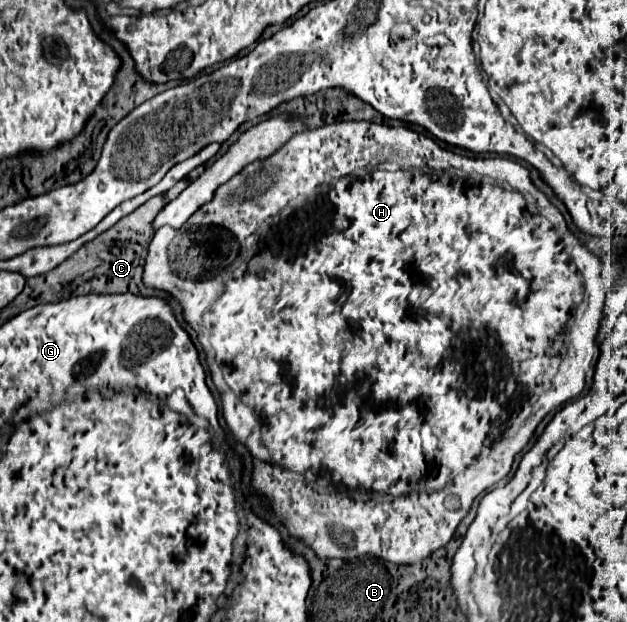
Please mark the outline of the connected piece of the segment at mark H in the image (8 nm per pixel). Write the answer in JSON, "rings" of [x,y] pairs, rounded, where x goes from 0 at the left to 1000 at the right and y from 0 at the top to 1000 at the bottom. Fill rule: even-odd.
{"rings":[[[542,195],[542,198],[530,198],[530,201],[517,201],[517,204],[510,204],[510,207],[494,207],[494,211],[491,211],[491,214],[478,214],[478,217],[472,217],[472,220],[466,220],[466,223],[463,223],[463,230],[456,230],[456,233],[453,233],[453,236],[450,236],[450,240],[447,240],[447,243],[440,243],[440,249],[434,249],[434,256],[424,256],[424,259],[421,259],[421,262],[402,262],[402,265],[396,265],[396,268],[392,268],[392,272],[389,272],[389,275],[383,275],[383,281],[376,281],[376,288],[370,288],[370,291],[364,291],[364,297],[357,297],[357,301],[351,301],[351,307],[344,307],[344,320],[338,320],[338,326],[329,326],[329,330],[325,330],[325,333],[319,333],[319,339],[313,339],[313,342],[309,342],[309,346],[306,346],[306,349],[303,349],[303,352],[300,352],[300,355],[297,355],[297,359],[293,359],[293,362],[290,362],[290,365],[287,365],[287,368],[284,368],[284,371],[281,371],[281,368],[278,368],[278,365],[255,365],[255,368],[252,368],[252,371],[249,371],[249,378],[246,378],[246,384],[242,384],[242,391],[239,391],[239,407],[236,407],[236,416],[233,416],[233,429],[230,429],[230,439],[233,439],[233,436],[239,436],[239,442],[242,442],[242,455],[246,455],[246,465],[258,465],[258,468],[265,468],[265,471],[271,471],[271,474],[274,474],[274,477],[278,477],[278,481],[284,481],[284,484],[287,484],[287,490],[290,490],[290,497],[293,497],[293,513],[297,513],[297,516],[300,516],[300,519],[303,519],[303,523],[306,523],[306,526],[309,526],[309,529],[316,529],[316,526],[319,526],[319,523],[322,523],[322,535],[319,535],[319,532],[316,532],[316,539],[319,539],[319,548],[322,548],[322,555],[325,555],[325,561],[329,561],[329,571],[332,571],[332,587],[341,587],[341,593],[357,593],[357,609],[360,609],[360,616],[364,616],[364,622],[367,622],[367,625],[370,625],[370,629],[373,629],[373,635],[376,635],[376,638],[380,638],[380,641],[383,641],[383,645],[386,645],[386,648],[389,648],[389,651],[396,651],[396,654],[399,654],[399,658],[402,658],[402,667],[405,667],[405,677],[408,677],[408,680],[405,680],[405,677],[402,677],[402,683],[392,683],[392,686],[389,686],[389,683],[386,683],[386,686],[383,686],[383,683],[380,683],[380,677],[376,677],[376,683],[373,683],[373,677],[370,677],[370,670],[364,670],[364,674],[367,674],[367,677],[364,677],[364,680],[367,680],[367,690],[370,690],[370,696],[373,696],[373,703],[376,703],[376,706],[380,706],[380,709],[386,709],[386,712],[389,712],[389,715],[392,715],[392,719],[396,719],[396,722],[399,722],[399,728],[402,728],[402,741],[405,741],[405,767],[402,767],[402,783],[405,783],[405,786],[408,786],[408,789],[415,789],[415,793],[421,793],[421,796],[424,796],[424,799],[427,799],[427,802],[434,802],[434,815],[437,815],[437,822],[440,822],[440,828],[443,828],[443,831],[447,831],[447,834],[450,834],[450,838],[453,838],[453,844],[456,844],[456,850],[459,850],[459,854],[463,854],[463,860],[469,860],[469,863],[478,863],[478,867],[485,867],[485,870],[488,870],[488,873],[491,873],[491,876],[494,876],[494,879],[498,879],[498,883],[501,883],[501,886],[504,886],[504,892],[507,892],[507,895],[510,895],[510,899],[565,899],[565,895],[574,895],[574,892],[596,892],[596,895],[603,895],[603,899],[612,899],[612,902],[616,902],[616,905],[632,905],[632,908],[641,908],[641,905],[663,905],[663,902],[673,902],[673,899],[679,899],[679,895],[683,895],[683,892],[686,892],[686,889],[689,889],[689,886],[695,886],[695,883],[702,883],[702,879],[705,879],[705,876],[711,876],[711,873],[715,873],[715,870],[718,870],[718,867],[721,867],[721,860],[724,860],[724,854],[727,854],[727,847],[730,847],[730,841],[734,841],[734,838],[737,838],[737,834],[740,834],[740,831],[743,831],[743,828],[746,828],[746,822],[750,822],[750,812],[753,812],[753,809],[756,809],[756,802],[759,802],[759,799],[762,799],[762,796],[766,796],[766,793],[772,793],[772,789],[775,789],[775,786],[778,786],[778,783],[785,783],[785,780],[791,780],[791,777],[794,777],[794,773],[801,773],[801,770],[804,770],[804,767],[807,767],[807,764],[810,764],[810,760],[813,760],[813,751],[817,751],[817,741],[820,741],[820,732],[823,732],[823,728],[829,728],[829,725],[833,725],[833,722],[836,722],[836,719],[839,719],[839,715],[842,715],[842,709],[845,709],[845,703],[848,703],[848,696],[852,696],[852,690],[855,690],[855,683],[845,683],[845,680],[852,680],[852,677],[861,677],[861,674],[864,674],[864,670],[868,670],[868,667],[871,667],[871,664],[874,664],[874,661],[880,661],[880,659],[884,659],[884,658],[887,658],[887,656],[888,656],[888,654],[890,654],[890,653],[895,653],[895,651],[898,651],[898,650],[900,650],[900,648],[903,648],[903,646],[906,646],[906,645],[907,645],[907,643],[911,643],[911,641],[914,641],[914,640],[911,640],[911,629],[896,629],[896,630],[898,630],[898,632],[900,632],[900,637],[901,637],[901,641],[900,641],[900,640],[898,640],[898,646],[896,646],[896,645],[893,645],[893,643],[892,643],[892,637],[895,637],[895,633],[887,633],[887,637],[890,637],[890,641],[885,641],[885,638],[880,638],[880,640],[879,640],[879,641],[877,641],[877,643],[884,643],[884,646],[879,646],[879,648],[884,648],[884,653],[887,653],[887,654],[885,654],[885,656],[879,656],[879,653],[877,653],[877,658],[876,658],[876,656],[874,656],[874,658],[864,658],[864,651],[861,651],[861,658],[858,658],[858,654],[855,654],[855,658],[852,658],[852,654],[848,654],[848,667],[842,667],[842,674],[833,674],[833,677],[829,677],[829,670],[826,670],[826,667],[836,667],[836,661],[842,661],[842,658],[845,658],[845,651],[852,651],[852,648],[855,648],[855,641],[858,641],[858,638],[861,638],[861,635],[868,635],[868,637],[869,637],[869,638],[876,638],[876,637],[885,637],[885,635],[879,635],[879,633],[882,633],[882,632],[884,632],[884,630],[887,630],[887,629],[884,629],[884,627],[876,627],[876,625],[874,625],[874,622],[877,622],[877,613],[880,613],[880,606],[884,606],[884,603],[887,603],[887,596],[890,596],[890,587],[893,587],[893,561],[896,561],[896,555],[900,555],[900,545],[896,545],[896,529],[900,529],[900,523],[903,523],[903,516],[906,516],[906,510],[909,510],[909,497],[912,497],[912,494],[915,494],[915,490],[922,490],[922,487],[925,487],[925,484],[928,484],[928,471],[931,471],[931,452],[928,452],[928,442],[925,442],[925,439],[922,439],[922,432],[919,432],[919,426],[915,426],[915,420],[912,420],[912,413],[909,413],[909,400],[912,400],[912,394],[919,394],[919,387],[915,387],[915,378],[912,378],[912,375],[909,375],[909,381],[906,381],[906,387],[903,387],[903,384],[893,384],[893,378],[887,378],[887,371],[884,371],[884,365],[880,365],[880,359],[877,359],[877,355],[874,355],[874,352],[871,352],[871,349],[868,349],[868,333],[871,333],[871,330],[877,330],[877,323],[874,323],[874,320],[871,320],[871,314],[868,314],[868,310],[864,310],[864,307],[861,307],[861,304],[855,304],[855,301],[852,301],[852,297],[848,297],[848,291],[847,291],[847,288],[845,288],[845,277],[844,277],[844,273],[842,273],[842,272],[841,272],[841,270],[837,270],[837,268],[834,268],[834,267],[833,267],[833,265],[831,265],[831,264],[829,264],[829,262],[828,262],[828,260],[823,260],[823,259],[820,259],[820,257],[817,257],[817,256],[813,256],[813,254],[810,254],[810,252],[796,252],[796,251],[791,251],[791,252],[786,252],[786,254],[785,254],[785,256],[750,256],[750,252],[743,252],[743,249],[727,249],[727,246],[721,246],[721,243],[719,243],[719,241],[716,241],[716,240],[715,240],[715,238],[708,238],[708,236],[703,236],[703,235],[702,235],[702,233],[700,233],[700,232],[699,232],[699,228],[695,228],[695,227],[694,227],[694,225],[692,225],[692,223],[689,223],[689,222],[684,222],[684,220],[681,220],[681,219],[679,219],[679,217],[673,217],[673,214],[663,214],[663,211],[660,211],[660,209],[657,209],[657,207],[656,207],[656,206],[654,206],[654,204],[652,204],[652,203],[649,203],[649,201],[646,201],[646,203],[638,203],[638,204],[625,204],[625,203],[624,203],[624,204],[619,204],[619,203],[617,203],[617,201],[612,201],[612,199],[600,199],[600,198],[592,198],[592,196],[584,196],[584,195],[561,195],[561,198],[555,198],[555,195]],[[619,262],[622,262],[622,265],[625,265],[625,262],[628,262],[628,275],[612,275],[612,272],[600,272],[600,268],[612,268],[612,265],[619,265]],[[568,275],[581,275],[581,281],[577,281],[577,285],[568,285]],[[405,375],[408,375],[408,394],[411,394],[411,404],[408,404],[408,407],[405,407],[405,410],[402,410],[402,413],[399,413],[399,416],[396,416],[396,413],[392,413],[392,416],[389,416],[389,420],[386,420],[386,426],[383,426],[383,429],[380,429],[380,432],[373,432],[373,436],[370,436],[370,442],[367,442],[367,455],[360,455],[360,474],[357,474],[357,477],[351,477],[351,474],[354,474],[354,471],[357,471],[357,445],[360,445],[360,439],[364,439],[364,436],[360,436],[360,432],[364,432],[364,429],[367,429],[367,426],[370,426],[370,423],[373,423],[373,416],[376,416],[376,413],[380,413],[380,407],[383,407],[383,397],[386,397],[386,387],[392,387],[392,384],[396,384],[396,381],[399,381],[399,378],[405,378]],[[297,394],[300,394],[300,416],[274,416],[274,407],[271,407],[271,404],[274,404],[274,397],[281,397],[281,404],[284,404],[284,400],[290,400],[290,410],[293,410],[293,397],[297,397]],[[791,532],[801,532],[801,545],[804,545],[804,558],[801,558],[801,555],[797,555],[797,548],[801,548],[801,545],[791,545]],[[810,571],[817,571],[817,587],[813,587],[813,590],[817,590],[817,593],[813,593],[813,603],[810,603]],[[807,625],[810,625],[810,629],[817,629],[817,638],[807,638]]]}

